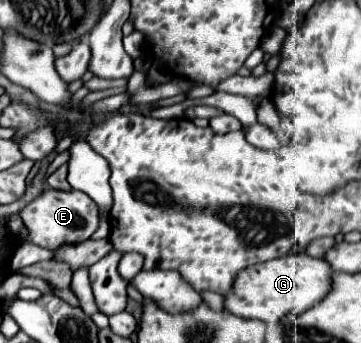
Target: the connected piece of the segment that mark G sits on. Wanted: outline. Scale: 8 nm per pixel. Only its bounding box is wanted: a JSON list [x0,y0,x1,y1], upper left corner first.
[223,254,331,322]

